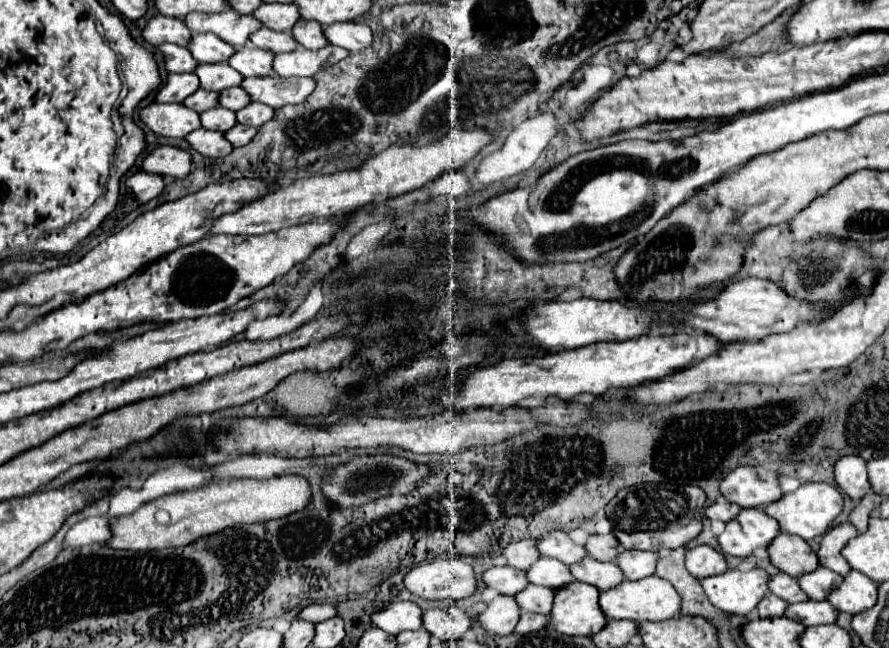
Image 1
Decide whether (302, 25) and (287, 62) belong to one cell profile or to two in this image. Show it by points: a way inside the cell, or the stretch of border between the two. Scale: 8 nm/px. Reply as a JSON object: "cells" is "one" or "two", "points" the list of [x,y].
{"cells":"two","points":[[299,46],[302,46],[304,49],[318,50],[322,47],[326,47],[326,45],[329,44]]}

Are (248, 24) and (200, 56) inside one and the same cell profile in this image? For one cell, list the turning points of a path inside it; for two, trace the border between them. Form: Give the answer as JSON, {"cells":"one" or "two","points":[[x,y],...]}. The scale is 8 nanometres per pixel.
{"cells":"two","points":[[193,34],[206,34],[208,31],[213,31],[214,35],[217,35],[220,39],[226,41],[226,43],[232,45],[232,47],[235,47]]}

